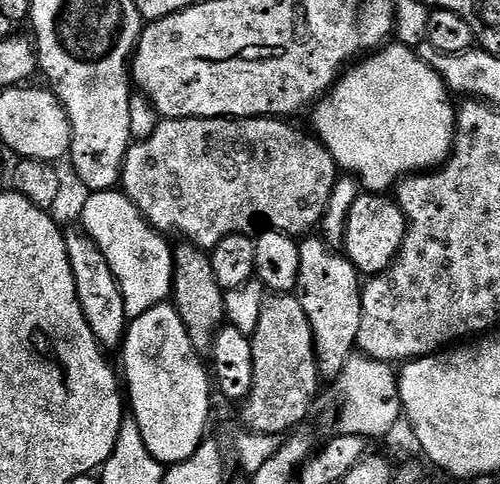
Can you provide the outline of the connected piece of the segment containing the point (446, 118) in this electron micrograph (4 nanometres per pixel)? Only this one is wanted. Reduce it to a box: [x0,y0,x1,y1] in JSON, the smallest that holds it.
[311,43,457,195]

